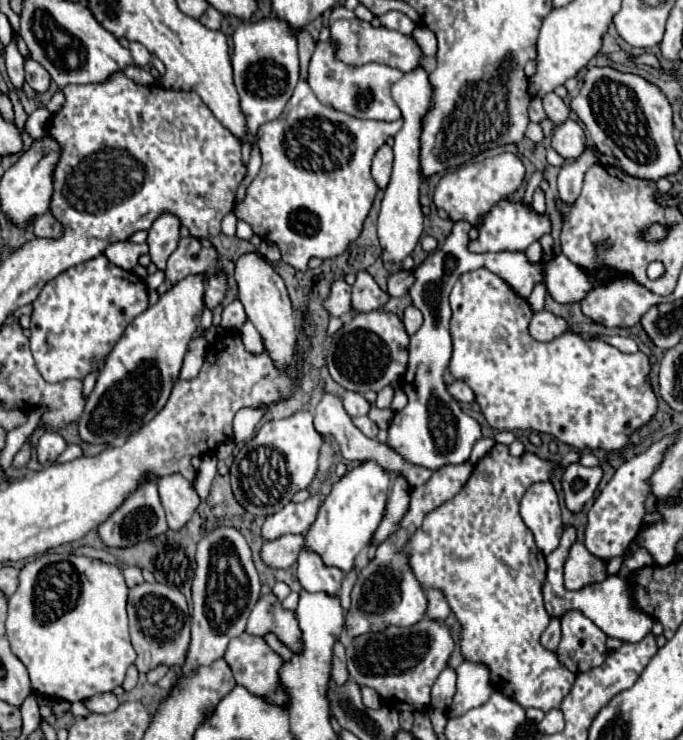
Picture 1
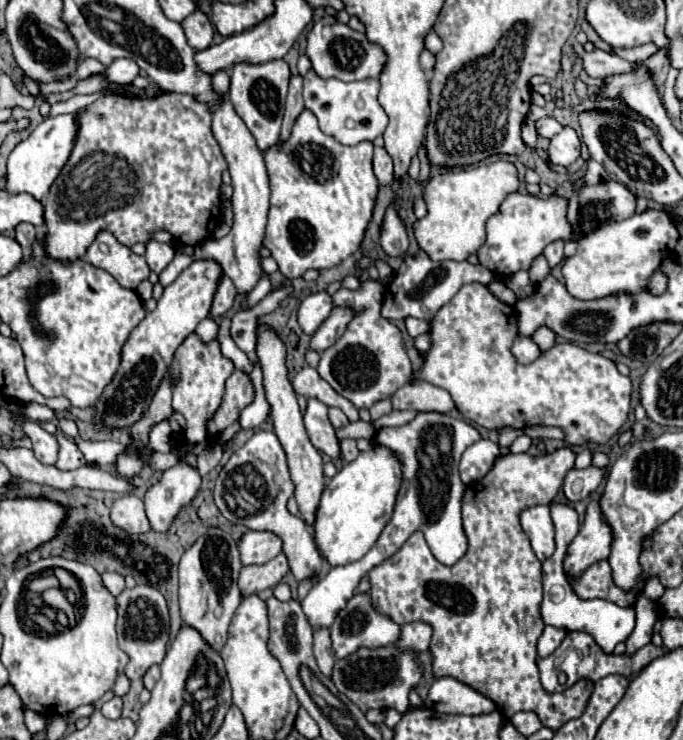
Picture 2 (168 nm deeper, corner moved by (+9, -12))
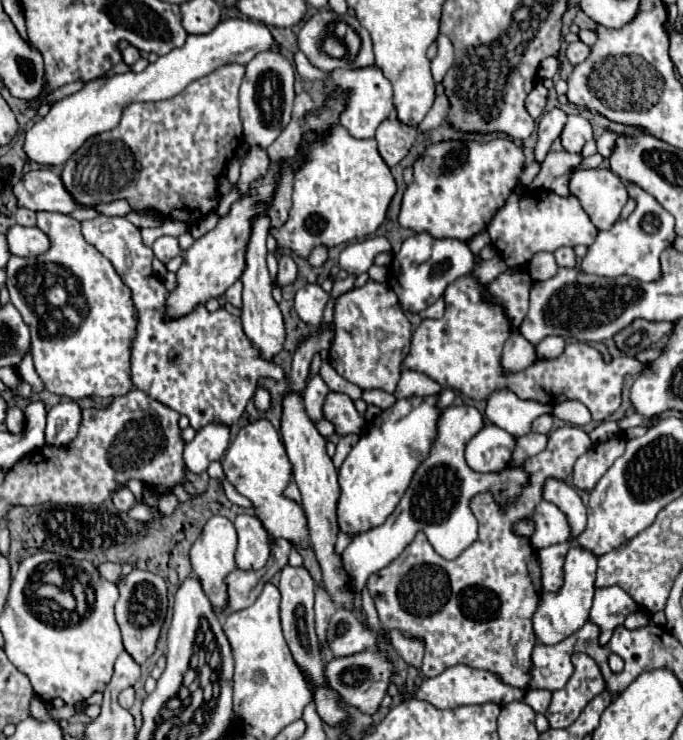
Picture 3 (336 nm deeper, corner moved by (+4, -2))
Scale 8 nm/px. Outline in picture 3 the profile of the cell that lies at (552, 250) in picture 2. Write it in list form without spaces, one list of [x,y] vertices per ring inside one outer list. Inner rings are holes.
[[[563,246],[563,248],[555,250],[553,254],[555,254],[555,258],[557,258],[557,264],[559,264],[559,266],[565,266],[565,268],[575,268],[577,260],[575,260],[575,252],[573,252],[573,248]]]

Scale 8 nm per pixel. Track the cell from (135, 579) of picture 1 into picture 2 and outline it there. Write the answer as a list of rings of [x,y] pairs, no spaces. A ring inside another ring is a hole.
[[[104,572],[102,582],[104,582],[104,586],[108,588],[108,592],[112,596],[118,596],[124,590],[124,578],[120,574],[116,574],[116,572]]]

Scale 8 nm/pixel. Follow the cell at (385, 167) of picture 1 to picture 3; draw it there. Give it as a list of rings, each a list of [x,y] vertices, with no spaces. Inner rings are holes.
[[[385,120],[375,134],[375,140],[379,144],[379,154],[389,168],[397,166],[407,156],[415,138],[417,138],[417,128],[405,126],[397,120]]]

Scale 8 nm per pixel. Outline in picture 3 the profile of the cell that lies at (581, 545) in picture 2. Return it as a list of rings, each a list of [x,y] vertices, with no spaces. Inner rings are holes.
[[[573,544],[565,558],[565,584],[557,594],[543,594],[539,608],[533,616],[533,630],[539,642],[543,644],[557,644],[577,632],[589,618],[593,592],[595,592],[595,570],[597,570],[597,556],[591,550]]]

